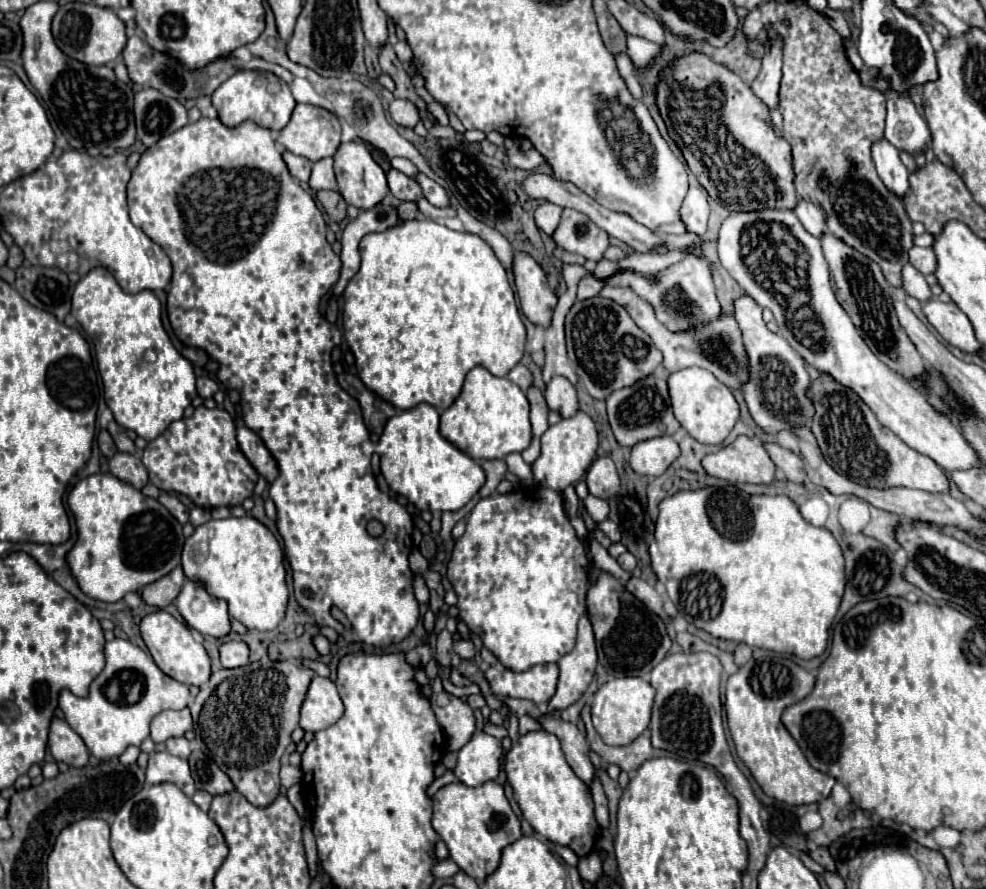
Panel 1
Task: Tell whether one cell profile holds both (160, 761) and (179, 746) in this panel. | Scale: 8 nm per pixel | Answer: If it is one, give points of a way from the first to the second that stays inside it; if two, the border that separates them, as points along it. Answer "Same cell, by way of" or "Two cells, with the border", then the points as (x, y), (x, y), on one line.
Two cells, with the border (163, 749), (165, 751), (168, 751), (172, 756), (177, 756), (178, 758), (187, 760)

